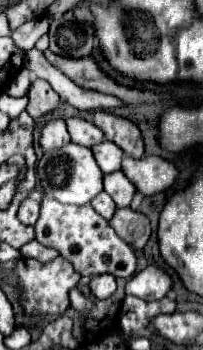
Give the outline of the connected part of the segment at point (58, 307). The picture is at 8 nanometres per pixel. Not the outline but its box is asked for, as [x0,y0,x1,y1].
[16,256,80,314]

